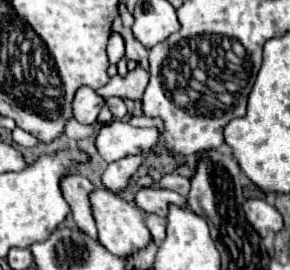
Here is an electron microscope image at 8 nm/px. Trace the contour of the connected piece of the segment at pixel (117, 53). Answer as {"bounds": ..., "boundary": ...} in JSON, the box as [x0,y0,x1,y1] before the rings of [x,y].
{"bounds":[108,31,124,63],"boundary":[[[110,31],[110,39],[108,39],[108,57],[110,63],[118,63],[124,57],[124,39],[120,33]]]}

